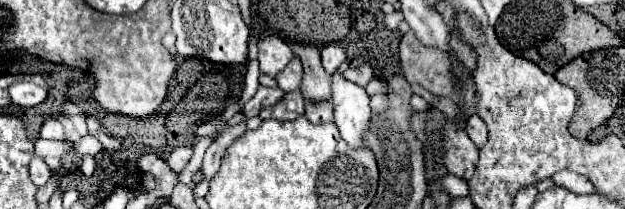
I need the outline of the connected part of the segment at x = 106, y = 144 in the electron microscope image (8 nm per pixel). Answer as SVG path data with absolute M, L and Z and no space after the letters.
M89 132L89 134L97 138L101 142L105 150L118 151L122 149L122 143L120 142L120 140L113 137L109 137L103 132Z

